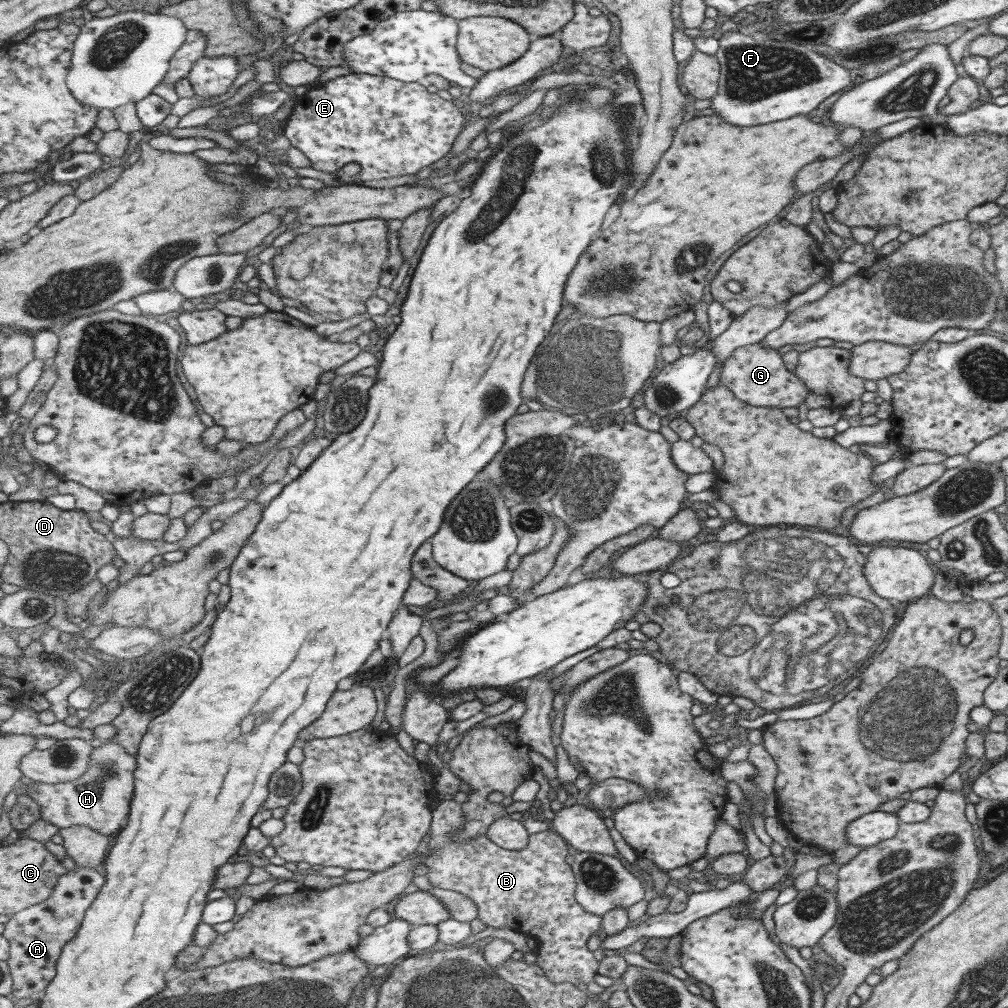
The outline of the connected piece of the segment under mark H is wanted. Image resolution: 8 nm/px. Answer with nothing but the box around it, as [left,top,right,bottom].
[22,739,138,836]

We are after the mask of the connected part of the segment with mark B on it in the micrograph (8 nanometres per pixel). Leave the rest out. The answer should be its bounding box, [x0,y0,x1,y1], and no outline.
[425,799,601,985]

